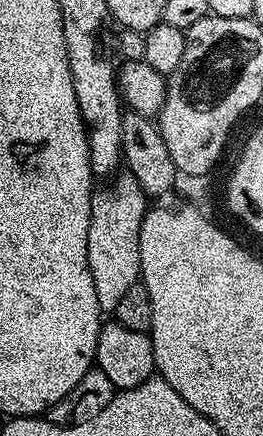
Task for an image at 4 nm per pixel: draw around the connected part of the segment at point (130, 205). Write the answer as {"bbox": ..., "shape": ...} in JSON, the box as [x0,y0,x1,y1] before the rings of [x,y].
{"bbox":[87,172,149,312],"shape":[[[128,172],[120,173],[111,183],[111,188],[94,193],[91,226],[87,230],[88,268],[103,312],[112,312],[123,298],[124,292],[140,279],[139,234],[142,220],[149,209],[145,192],[133,175]]]}

